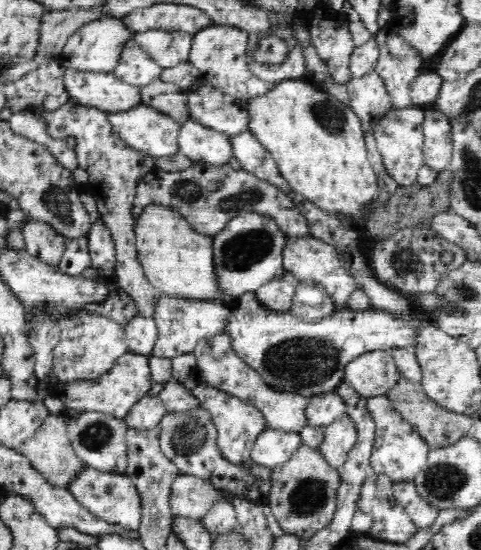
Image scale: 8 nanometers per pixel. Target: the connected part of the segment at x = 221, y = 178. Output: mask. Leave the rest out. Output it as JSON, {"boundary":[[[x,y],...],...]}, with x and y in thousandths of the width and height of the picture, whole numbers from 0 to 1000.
{"boundary":[[[405,295],[395,309],[349,313],[314,304],[283,333],[281,391],[308,371],[343,371],[364,378],[420,427],[447,429],[464,413],[501,387],[530,387],[563,396],[595,431],[640,431],[638,405],[617,376],[572,335],[547,329],[501,307],[484,307],[476,296],[443,300]]]}

